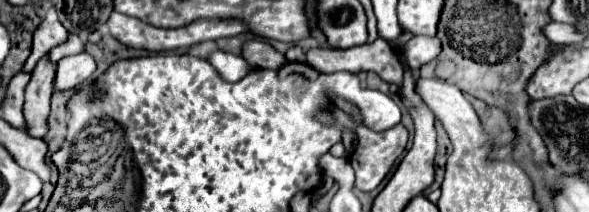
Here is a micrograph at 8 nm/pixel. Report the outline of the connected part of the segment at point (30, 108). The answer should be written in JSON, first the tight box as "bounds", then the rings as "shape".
{"bounds":[24,55,56,139],"shape":[[[44,55],[36,69],[32,71],[32,79],[26,87],[26,103],[24,103],[24,119],[26,133],[32,137],[44,139],[48,133],[48,115],[50,115],[50,97],[54,91],[56,79],[56,63],[50,61],[50,55]]]}

